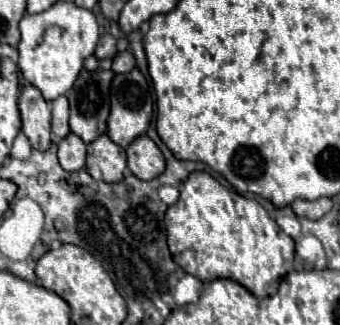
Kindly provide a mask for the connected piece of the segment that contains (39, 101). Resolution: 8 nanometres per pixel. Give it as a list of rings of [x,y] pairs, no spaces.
[[[30,84],[22,90],[18,104],[22,114],[22,132],[30,140],[32,148],[40,152],[48,150],[52,144],[50,104],[40,96],[40,90]]]

